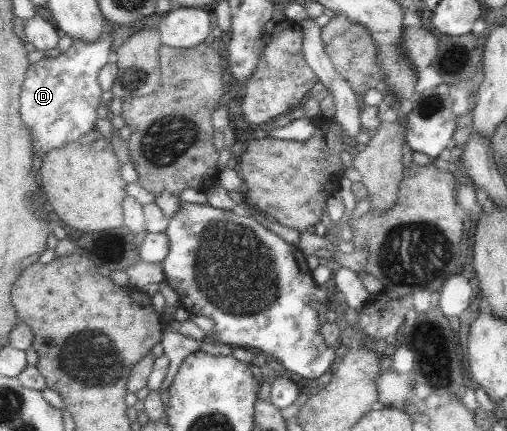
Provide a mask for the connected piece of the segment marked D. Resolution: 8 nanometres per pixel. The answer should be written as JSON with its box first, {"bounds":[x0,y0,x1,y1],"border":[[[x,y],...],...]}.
{"bounds":[20,33,114,153],"border":[[[103,33],[93,42],[85,42],[81,38],[75,38],[71,47],[65,53],[61,53],[57,57],[44,57],[40,61],[30,64],[29,68],[26,68],[26,79],[20,91],[20,114],[21,118],[23,118],[23,123],[27,124],[27,127],[31,127],[31,131],[33,131],[35,151],[47,153],[49,149],[66,147],[69,143],[74,143],[83,134],[95,128],[97,124],[95,110],[97,110],[97,106],[99,106],[103,96],[106,96],[99,86],[97,76],[103,66],[114,60],[111,47],[113,47],[113,34]]]}

